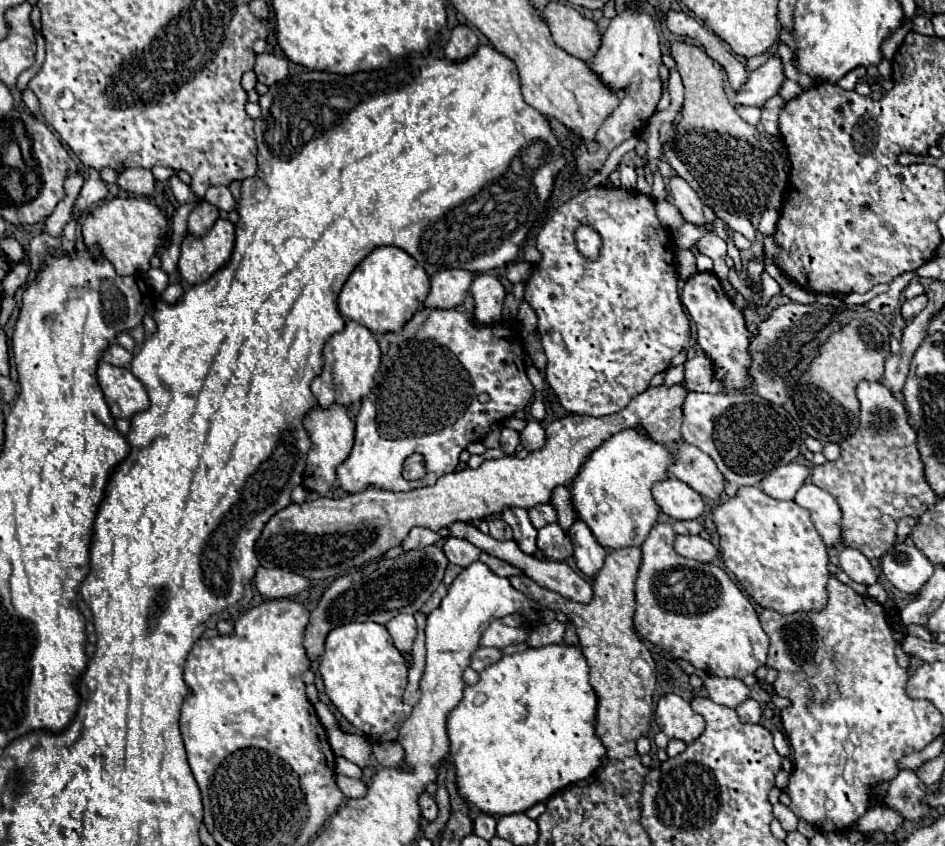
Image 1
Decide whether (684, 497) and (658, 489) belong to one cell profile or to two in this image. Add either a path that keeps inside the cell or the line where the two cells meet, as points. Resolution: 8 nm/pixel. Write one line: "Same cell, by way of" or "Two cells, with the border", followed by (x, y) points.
Same cell, by way of (670, 493)

